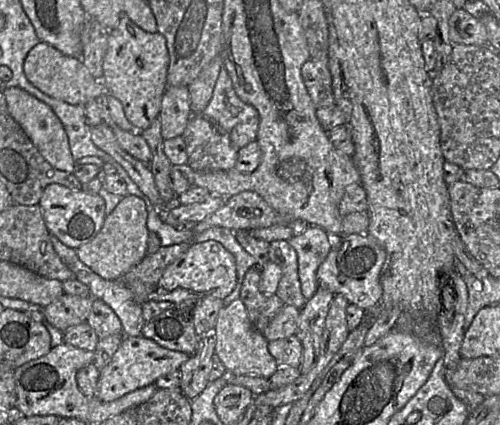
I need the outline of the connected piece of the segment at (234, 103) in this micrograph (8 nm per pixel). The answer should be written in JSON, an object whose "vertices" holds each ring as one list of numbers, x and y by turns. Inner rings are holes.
{"vertices":[[224,68,218,76,211,99,201,114,216,120,227,132,231,132,237,124,259,118,256,108,238,97]]}

